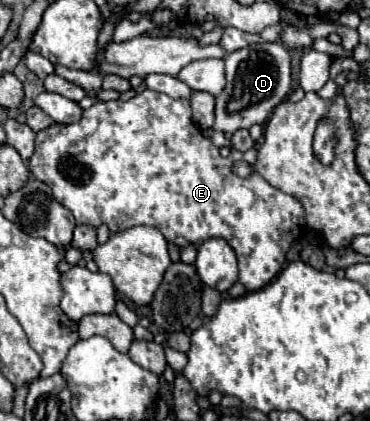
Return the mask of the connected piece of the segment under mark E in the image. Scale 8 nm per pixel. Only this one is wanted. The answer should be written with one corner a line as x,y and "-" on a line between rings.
147,88
141,94
133,96
131,100
95,102
91,108
83,110
83,118
79,122
75,122
75,124
53,124
47,130
37,132
37,136
35,136
35,154
29,160
29,170
31,170
33,178
37,178
39,182
47,184
53,190
53,198
57,198
59,204
63,204
65,208
71,210
71,214
75,216
77,224
85,224
85,226
93,226
93,228
97,228
101,224
107,224
109,230
111,230
111,234
127,230
127,228
133,228
133,226
139,226
139,224
149,224
149,226
155,226
165,236
165,240
169,244
179,246
179,250
183,250
189,244
193,244
195,248
199,248
209,238
223,238
235,250
235,256
239,260
239,282
249,292
253,292
253,290
259,290
261,286
267,286
281,272
281,268
285,266
285,254
287,254
291,242
299,236
299,230
301,230
301,234
305,232
305,212
303,212
303,206
301,206
299,198
289,196
289,194
281,192
279,188
271,186
259,172
253,172
249,178
235,176
233,170
231,170
231,166
233,166
235,160
247,160
249,164
255,164
255,160
257,160
257,148
253,146
247,152
231,150
231,154
227,158
221,158
217,146
209,138
205,138
199,132
199,128
193,124
187,100
173,100
167,94
153,92
153,90

